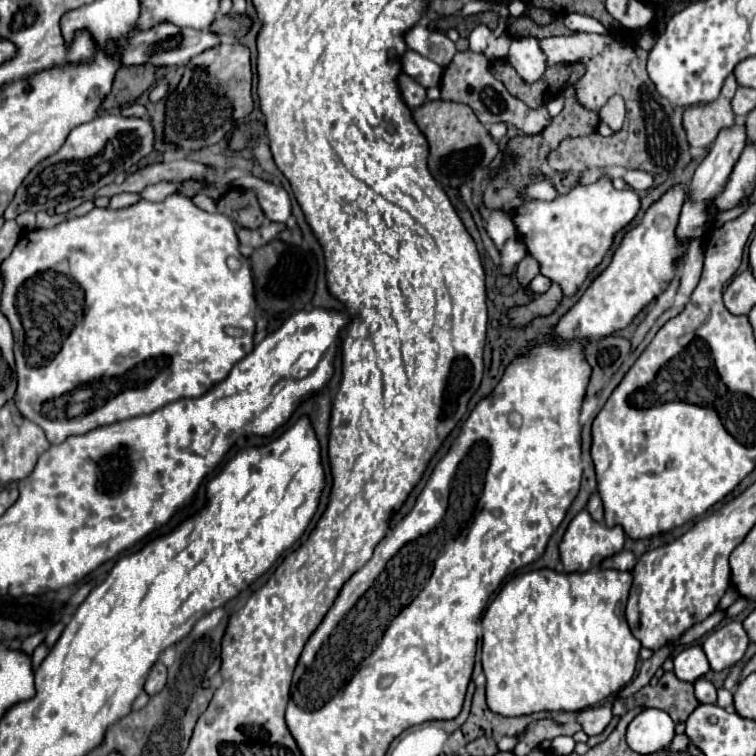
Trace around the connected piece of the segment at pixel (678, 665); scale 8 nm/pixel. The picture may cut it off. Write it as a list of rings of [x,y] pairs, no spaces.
[[[688,645],[688,647],[684,647],[684,651],[680,651],[674,657],[674,673],[682,681],[694,683],[708,671],[710,671],[710,665],[708,665],[708,659],[706,659],[704,651],[700,649],[700,645]]]

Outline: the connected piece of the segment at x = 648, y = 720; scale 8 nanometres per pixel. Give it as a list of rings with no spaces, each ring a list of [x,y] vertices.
[[[644,709],[638,713],[626,731],[626,743],[636,753],[648,755],[664,749],[674,739],[674,721],[660,709]]]

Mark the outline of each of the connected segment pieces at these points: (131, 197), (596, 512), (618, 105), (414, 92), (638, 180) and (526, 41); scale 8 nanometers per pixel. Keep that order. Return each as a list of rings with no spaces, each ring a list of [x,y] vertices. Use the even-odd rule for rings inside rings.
[[[120,193],[120,195],[114,195],[110,199],[110,207],[112,209],[122,209],[122,207],[130,207],[134,203],[138,203],[142,197],[138,193]]]
[[[592,493],[592,495],[590,495],[586,509],[588,509],[588,513],[590,513],[598,523],[604,523],[604,515],[602,515],[602,499],[600,499],[598,493]]]
[[[614,95],[608,99],[608,103],[600,109],[600,121],[604,121],[614,133],[618,133],[624,125],[624,117],[626,117],[626,107],[624,107],[624,99],[620,95]]]
[[[400,73],[400,95],[404,97],[404,103],[414,111],[426,101],[426,89],[420,87],[412,77]]]
[[[626,171],[622,175],[622,179],[628,183],[628,185],[654,185],[654,177],[650,177],[648,173],[644,171]]]
[[[534,37],[514,39],[510,45],[508,61],[526,83],[538,81],[546,71],[546,55],[542,53],[538,39]]]

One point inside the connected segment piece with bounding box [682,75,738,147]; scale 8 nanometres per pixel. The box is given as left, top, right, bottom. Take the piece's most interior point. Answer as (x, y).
(702, 122)

